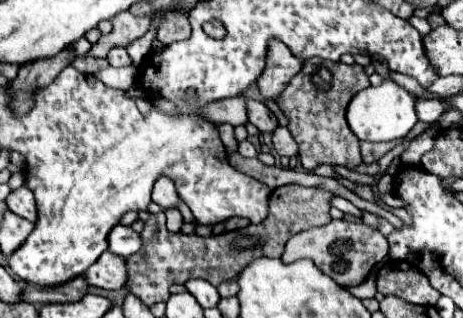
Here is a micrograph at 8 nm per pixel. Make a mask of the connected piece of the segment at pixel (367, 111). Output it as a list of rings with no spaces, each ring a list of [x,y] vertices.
[[[383,80],[379,86],[369,86],[351,98],[347,106],[347,122],[359,140],[387,142],[395,138],[403,138],[417,124],[415,104],[419,98],[421,96],[411,94],[409,90],[395,84],[393,80]]]

